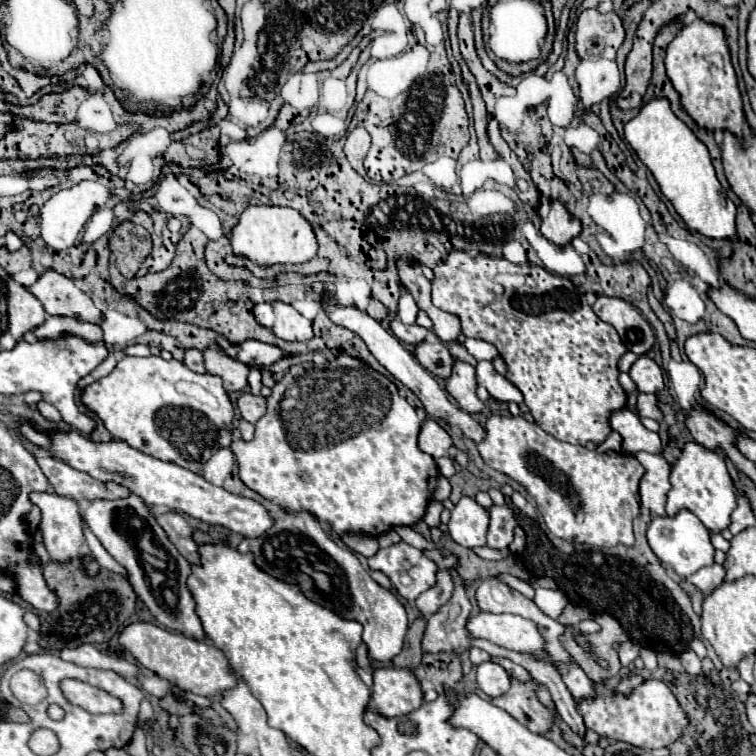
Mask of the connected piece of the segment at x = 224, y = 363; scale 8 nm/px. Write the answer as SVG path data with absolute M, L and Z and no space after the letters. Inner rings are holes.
M217 343L209 345L205 351L205 367L209 373L219 375L223 379L223 385L227 391L241 393L247 389L247 373L249 367L235 357L229 357Z

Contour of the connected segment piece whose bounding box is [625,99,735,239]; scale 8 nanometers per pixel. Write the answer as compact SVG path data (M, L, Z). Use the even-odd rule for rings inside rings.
M653 99L645 103L639 115L625 125L625 139L653 173L663 195L673 203L681 219L691 229L705 237L735 239L735 205L723 195L709 151L691 133L691 129L671 113L667 99Z

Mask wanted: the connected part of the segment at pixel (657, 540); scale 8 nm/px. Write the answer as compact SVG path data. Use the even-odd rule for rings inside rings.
M681 509L673 517L669 517L669 515L663 515L663 517L653 515L653 519L649 523L649 529L647 529L647 541L649 541L651 549L653 549L653 553L663 563L671 563L675 567L675 573L679 577L689 577L695 571L699 571L701 567L713 565L715 549L711 545L711 531L689 509Z

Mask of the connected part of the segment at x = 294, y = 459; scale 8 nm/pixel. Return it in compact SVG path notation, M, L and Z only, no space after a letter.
M343 353L335 357L333 367L319 367L311 361L293 365L267 397L267 413L255 423L253 441L233 441L231 451L237 457L241 481L275 505L287 511L311 511L319 521L329 521L335 533L353 531L377 537L395 525L421 521L435 491L437 465L417 447L421 423L415 407L399 395L391 379Z

